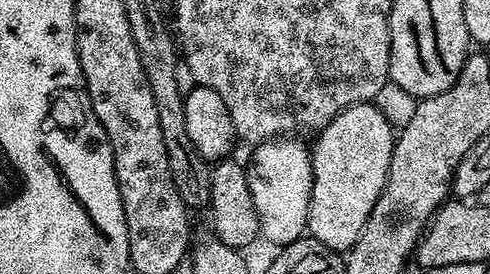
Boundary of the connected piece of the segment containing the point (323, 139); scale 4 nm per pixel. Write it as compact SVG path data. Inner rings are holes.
M374 103L349 106L318 130L319 138L311 149L313 187L307 212L310 237L340 255L355 246L387 182L396 136L396 130Z

